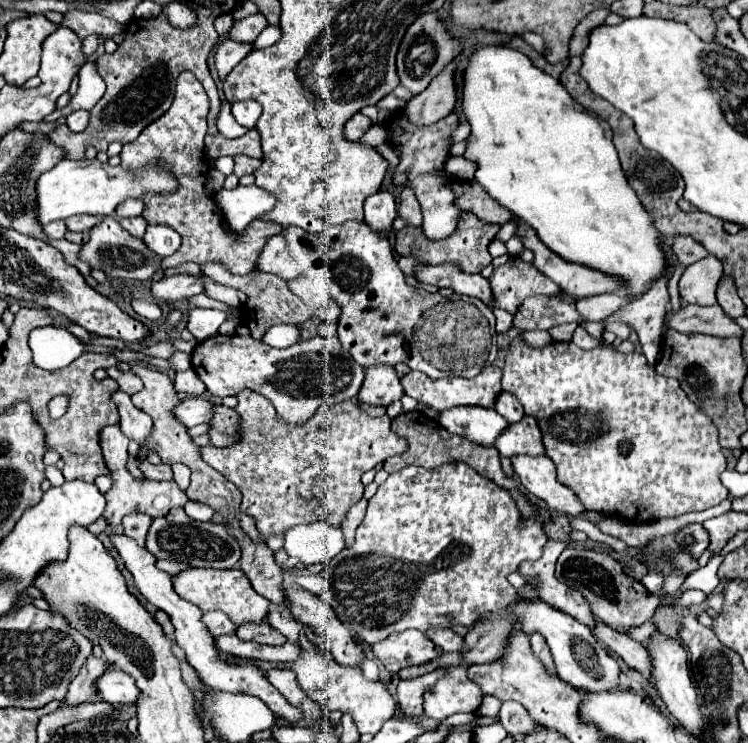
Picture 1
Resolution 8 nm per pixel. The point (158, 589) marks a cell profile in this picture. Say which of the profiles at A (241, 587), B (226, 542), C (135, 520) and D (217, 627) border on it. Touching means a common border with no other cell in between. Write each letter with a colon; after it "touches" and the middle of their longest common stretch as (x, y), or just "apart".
A: touches (184, 598)
B: touches (150, 552)
C: touches (134, 539)
D: touches (206, 626)

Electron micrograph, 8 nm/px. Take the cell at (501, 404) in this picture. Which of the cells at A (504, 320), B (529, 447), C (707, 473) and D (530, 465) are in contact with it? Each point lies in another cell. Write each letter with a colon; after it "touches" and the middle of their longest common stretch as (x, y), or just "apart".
A: apart
B: touches (519, 419)
C: touches (517, 399)
D: apart

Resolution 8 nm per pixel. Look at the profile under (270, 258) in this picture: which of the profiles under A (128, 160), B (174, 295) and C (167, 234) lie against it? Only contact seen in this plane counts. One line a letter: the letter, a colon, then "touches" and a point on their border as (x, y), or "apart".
A: touches (262, 246)
B: apart
C: apart

